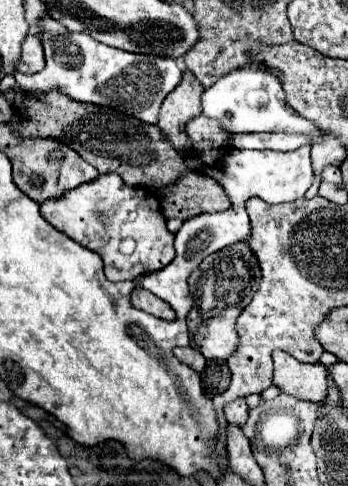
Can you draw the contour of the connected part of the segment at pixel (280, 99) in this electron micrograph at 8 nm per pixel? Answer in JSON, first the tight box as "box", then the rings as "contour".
{"box":[203,63,323,143],"contour":[[[253,63],[245,69],[235,69],[231,73],[227,73],[225,77],[221,77],[213,87],[205,89],[203,93],[203,113],[209,119],[219,121],[221,129],[229,135],[237,135],[237,133],[267,133],[267,131],[281,131],[281,133],[309,133],[309,135],[317,135],[313,143],[321,141],[323,135],[319,135],[319,129],[299,117],[285,101],[285,93],[281,89],[281,81],[263,71],[257,69],[259,65]]]}

